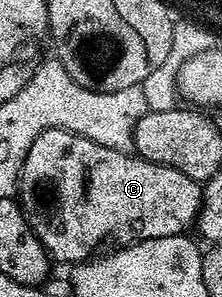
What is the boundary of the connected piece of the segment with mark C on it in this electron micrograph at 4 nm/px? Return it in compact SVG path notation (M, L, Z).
M59 129L42 132L38 136L38 140L34 140L34 144L28 153L28 158L24 161L24 168L20 171L18 201L20 207L24 210L24 214L28 218L29 224L32 225L32 230L44 246L44 250L48 254L49 259L56 261L57 258L60 262L75 264L77 262L86 262L89 258L99 255L101 252L111 252L122 246L132 246L135 242L141 242L142 240L184 234L185 231L187 231L187 226L190 225L191 222L193 225L200 217L202 186L201 183L194 181L190 176L178 172L173 166L159 166L150 160L137 156L135 153L106 148L86 136L75 134L69 130Z

